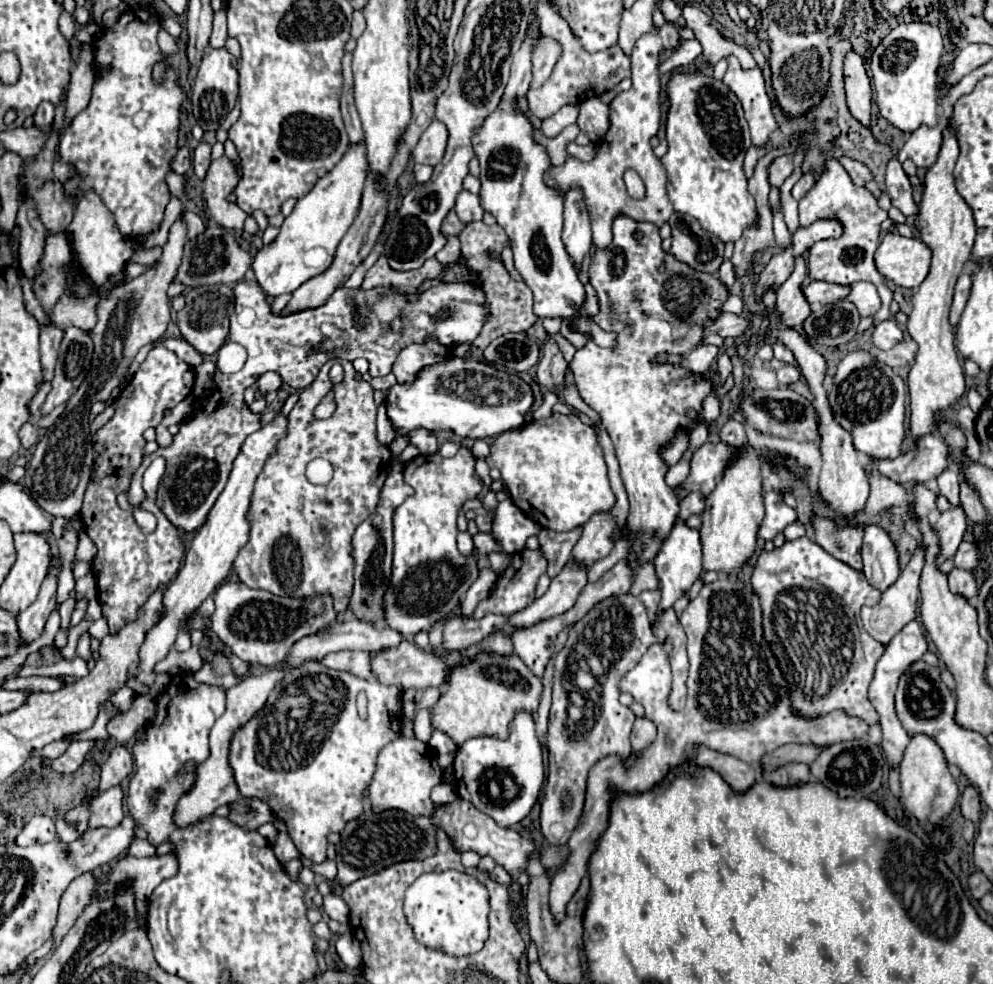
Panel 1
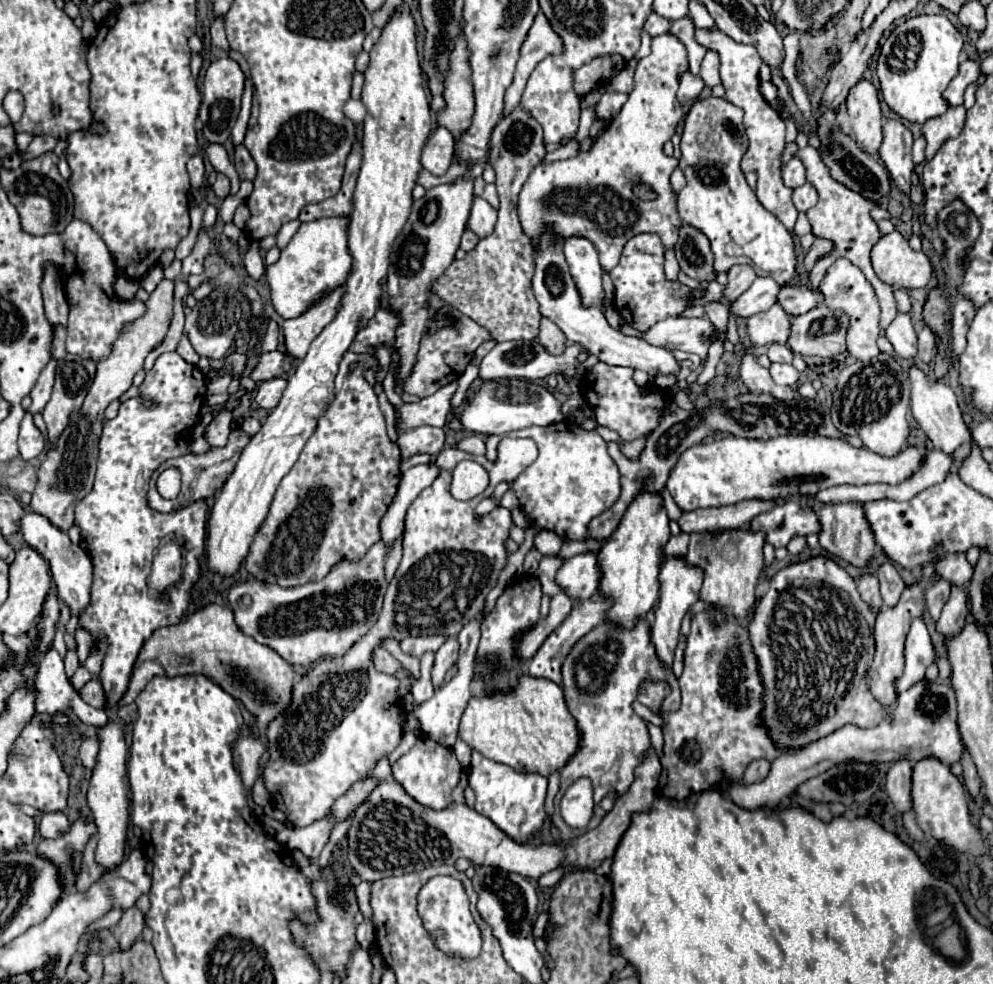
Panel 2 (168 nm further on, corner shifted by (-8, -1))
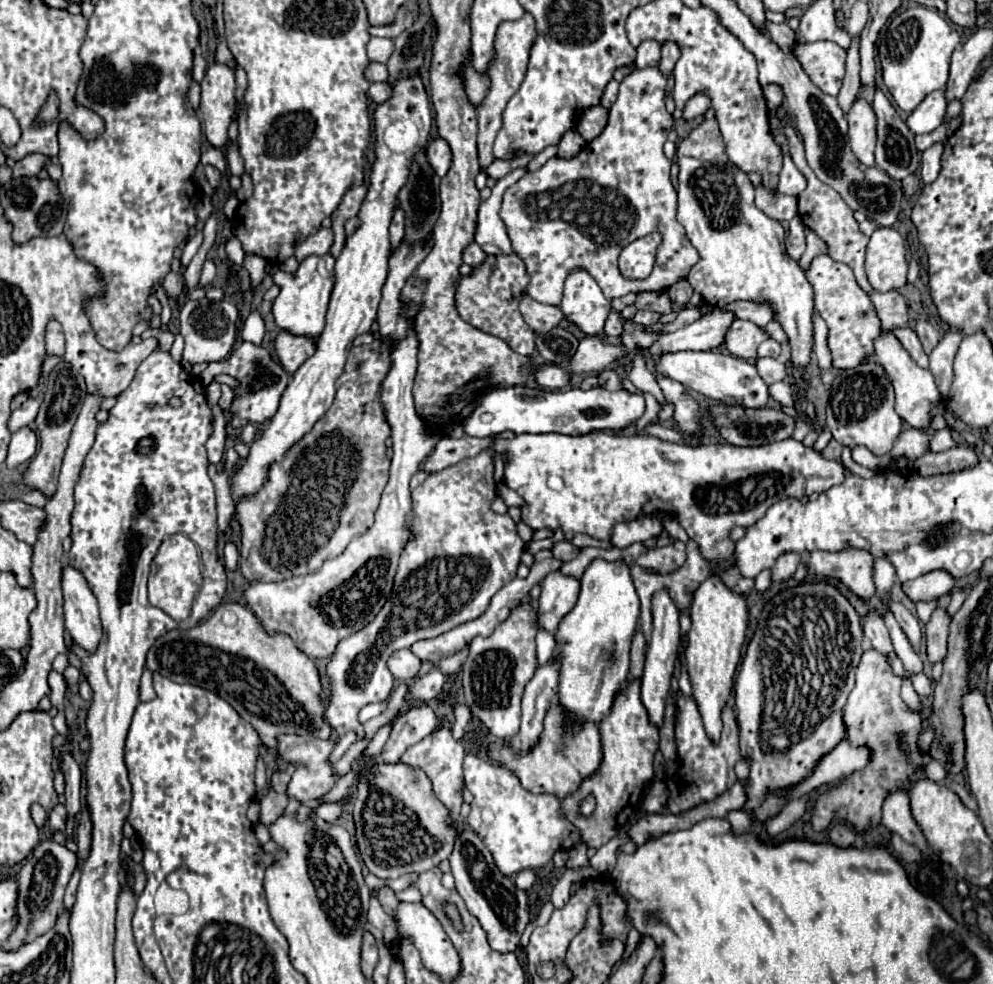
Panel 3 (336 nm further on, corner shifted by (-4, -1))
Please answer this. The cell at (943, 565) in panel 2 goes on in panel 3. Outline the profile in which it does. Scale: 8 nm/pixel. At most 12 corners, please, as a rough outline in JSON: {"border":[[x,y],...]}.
{"border":[[945,569],[905,581],[903,591],[913,599],[939,599],[955,587]]}

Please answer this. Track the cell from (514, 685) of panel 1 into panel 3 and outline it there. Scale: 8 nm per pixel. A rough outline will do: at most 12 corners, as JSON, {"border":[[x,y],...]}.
{"border":[[549,705],[529,753],[487,745],[491,761],[533,793],[563,799],[601,763],[597,725],[565,733]]}

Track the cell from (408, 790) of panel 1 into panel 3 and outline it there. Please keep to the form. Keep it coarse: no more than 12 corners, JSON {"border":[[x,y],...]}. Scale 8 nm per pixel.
{"border":[[441,723],[411,745],[401,763],[421,769],[457,819],[463,755],[482,735],[461,740]]}

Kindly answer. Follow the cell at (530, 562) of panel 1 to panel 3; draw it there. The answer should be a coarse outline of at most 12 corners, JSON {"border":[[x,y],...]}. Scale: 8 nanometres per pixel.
{"border":[[521,603],[471,641],[465,701],[503,741],[519,733],[537,667],[537,611]]}

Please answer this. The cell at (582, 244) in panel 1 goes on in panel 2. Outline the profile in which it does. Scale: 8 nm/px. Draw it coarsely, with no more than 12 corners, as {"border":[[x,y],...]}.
{"border":[[583,237],[565,241],[565,257],[583,307],[605,313],[603,269]]}

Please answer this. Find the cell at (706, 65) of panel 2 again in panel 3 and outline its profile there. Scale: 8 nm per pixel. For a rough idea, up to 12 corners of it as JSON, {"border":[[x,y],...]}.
{"border":[[707,93],[693,95],[683,107],[683,119],[695,119],[709,109]]}

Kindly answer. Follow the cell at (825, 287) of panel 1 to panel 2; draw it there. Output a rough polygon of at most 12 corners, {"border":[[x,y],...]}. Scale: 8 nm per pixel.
{"border":[[797,285],[781,289],[777,303],[787,315],[821,305],[821,291]]}

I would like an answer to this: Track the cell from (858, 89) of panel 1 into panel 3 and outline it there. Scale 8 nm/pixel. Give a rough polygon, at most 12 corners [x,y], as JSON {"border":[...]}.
{"border":[[861,97],[847,113],[857,159],[875,165],[877,117]]}

